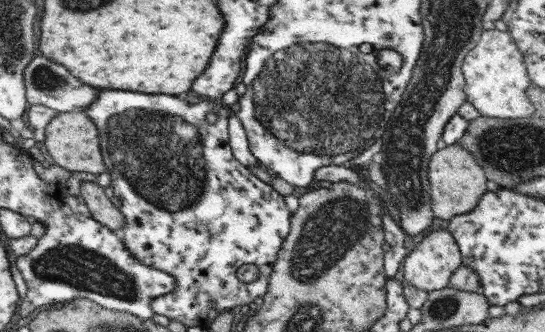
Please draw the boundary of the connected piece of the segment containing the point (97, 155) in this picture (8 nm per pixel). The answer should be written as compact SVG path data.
M83 112L57 113L45 125L43 143L57 166L61 166L71 173L89 172L89 174L97 175L106 171L97 136L99 134L97 134L95 124L91 124L91 120L87 120L87 116L83 116Z

